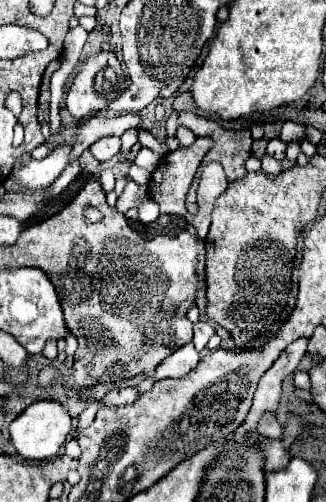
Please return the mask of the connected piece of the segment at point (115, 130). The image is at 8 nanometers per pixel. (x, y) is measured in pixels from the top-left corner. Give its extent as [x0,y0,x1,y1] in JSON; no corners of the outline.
[59,113,141,161]

